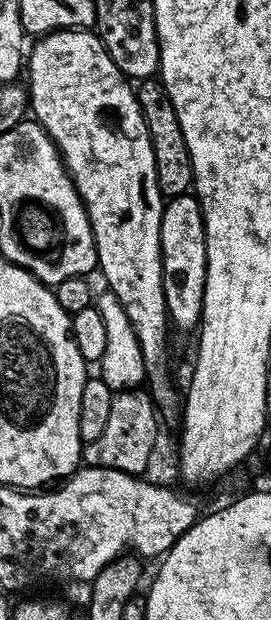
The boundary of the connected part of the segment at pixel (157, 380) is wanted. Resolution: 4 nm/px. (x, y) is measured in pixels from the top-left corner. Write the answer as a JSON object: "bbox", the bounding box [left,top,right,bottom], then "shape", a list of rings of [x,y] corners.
{"bbox":[26,27,182,426],"shape":[[[79,27],[59,29],[43,34],[36,46],[26,53],[26,88],[31,116],[50,135],[56,150],[64,160],[64,167],[72,176],[74,187],[84,204],[86,215],[96,244],[98,273],[104,276],[107,292],[122,303],[126,319],[138,335],[142,347],[146,389],[158,410],[158,417],[166,426],[175,426],[182,417],[182,393],[172,382],[172,365],[168,362],[168,308],[162,287],[162,255],[160,254],[160,228],[166,198],[158,187],[154,167],[154,147],[146,127],[144,113],[136,98],[136,90],[129,78],[110,59],[104,44],[95,32]]]}

